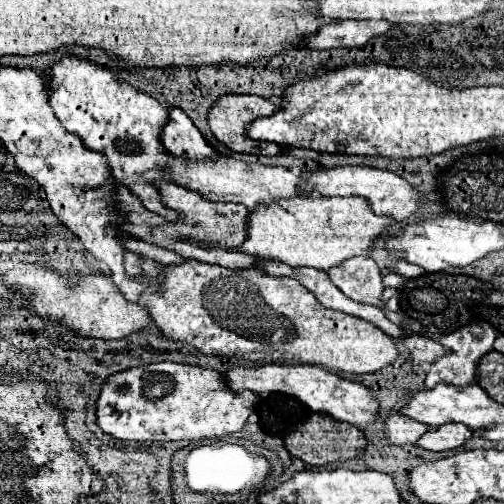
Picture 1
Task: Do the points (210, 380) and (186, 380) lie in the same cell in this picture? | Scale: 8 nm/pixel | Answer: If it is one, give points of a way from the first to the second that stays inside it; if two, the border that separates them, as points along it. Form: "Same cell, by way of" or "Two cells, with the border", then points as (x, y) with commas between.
Same cell, by way of (190, 384)

